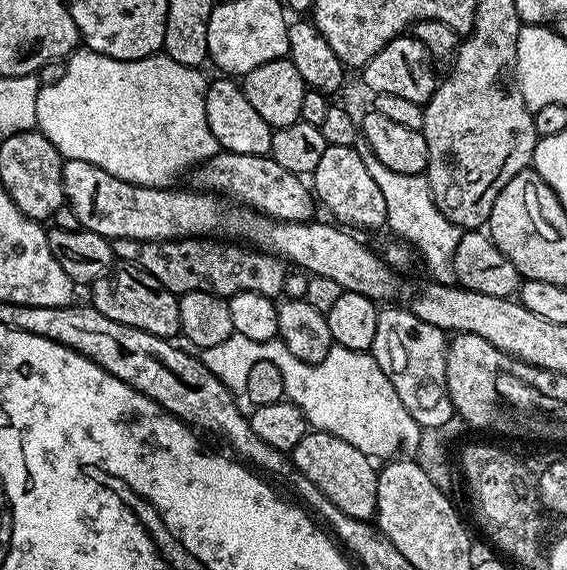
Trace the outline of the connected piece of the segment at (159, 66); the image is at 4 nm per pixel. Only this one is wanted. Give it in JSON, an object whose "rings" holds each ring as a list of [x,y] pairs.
{"rings":[[[86,48],[76,49],[66,59],[66,64],[67,67],[63,74],[40,85],[37,96],[37,120],[35,121],[39,133],[47,137],[49,144],[53,144],[53,148],[57,148],[57,152],[62,154],[64,159],[72,158],[73,160],[85,160],[89,164],[97,164],[97,168],[105,168],[105,172],[109,172],[109,176],[117,176],[121,180],[132,182],[138,186],[167,188],[174,183],[171,181],[178,174],[185,173],[187,169],[190,171],[192,168],[198,168],[201,163],[208,162],[214,154],[220,153],[219,142],[213,136],[213,132],[209,128],[209,120],[205,116],[205,96],[209,82],[208,79],[203,79],[204,71],[202,69],[177,64],[177,60],[166,56],[152,56],[141,60],[117,60]]]}

